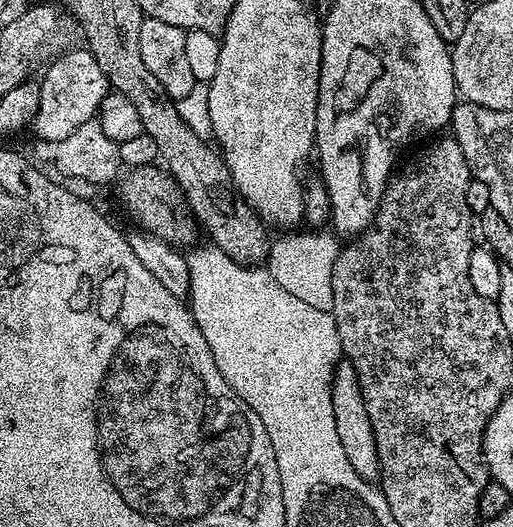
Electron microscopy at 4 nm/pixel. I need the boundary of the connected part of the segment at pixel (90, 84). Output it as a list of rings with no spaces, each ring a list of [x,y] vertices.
[[[72,48],[59,55],[46,67],[45,73],[47,75],[39,82],[39,103],[33,131],[41,141],[54,144],[65,140],[65,136],[77,132],[81,124],[92,121],[98,115],[99,105],[105,100],[109,87],[105,72],[101,72],[101,64],[97,64],[86,48]]]

